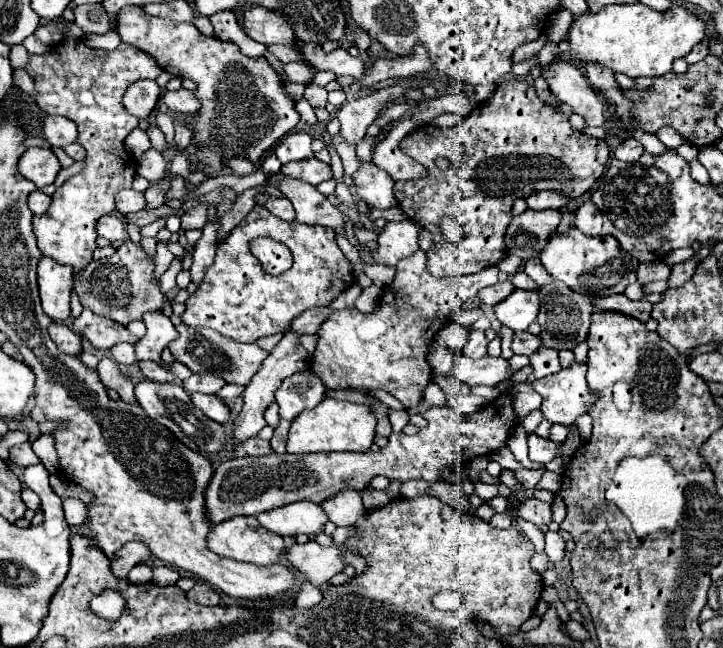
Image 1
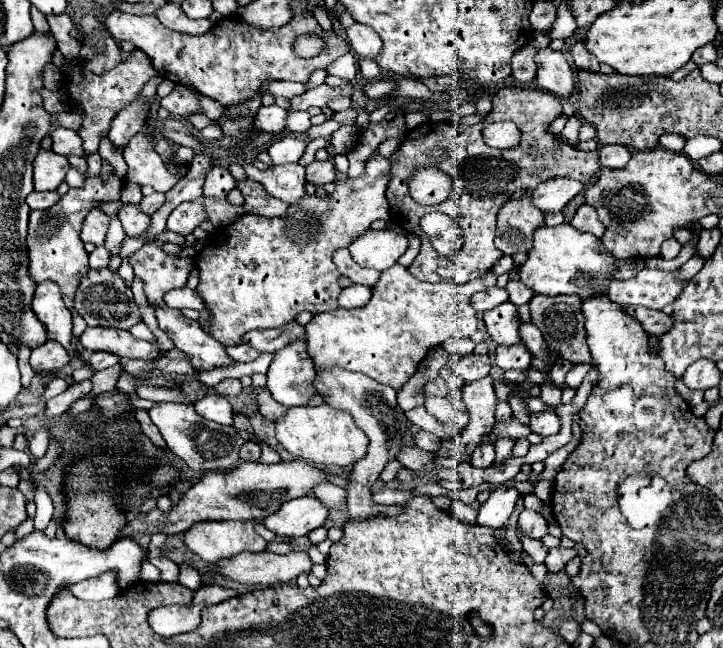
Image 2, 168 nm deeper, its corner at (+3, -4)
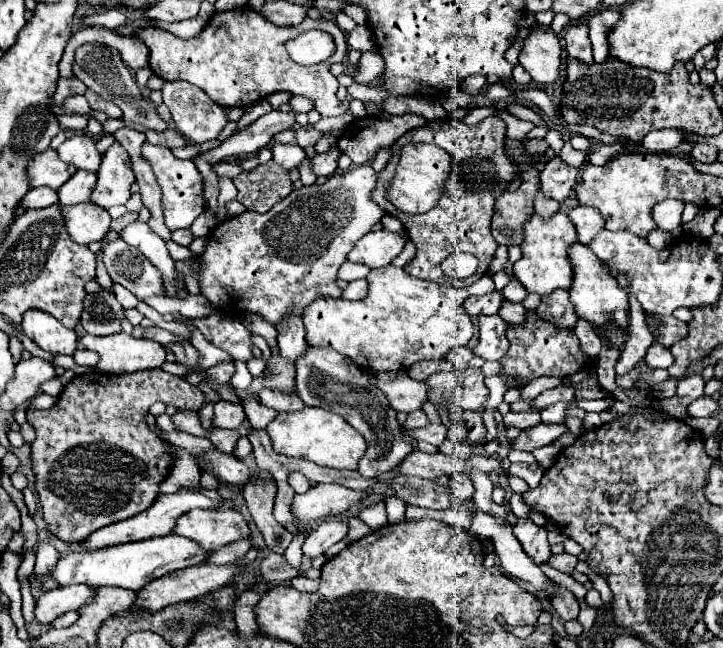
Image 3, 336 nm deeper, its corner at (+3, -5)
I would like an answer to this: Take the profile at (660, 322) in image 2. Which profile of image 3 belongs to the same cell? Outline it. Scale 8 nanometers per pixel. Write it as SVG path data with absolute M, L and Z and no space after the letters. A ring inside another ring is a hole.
M659 317L663 321L663 327L659 329L659 335L655 337L657 343L663 347L671 347L673 343L687 337L687 323L675 319L675 317Z

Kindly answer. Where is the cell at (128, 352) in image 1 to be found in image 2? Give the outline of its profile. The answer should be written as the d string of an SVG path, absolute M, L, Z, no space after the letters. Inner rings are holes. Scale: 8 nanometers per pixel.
M93 352L91 358L89 358L89 364L95 368L95 370L105 370L105 368L111 368L119 362L119 358L111 352Z

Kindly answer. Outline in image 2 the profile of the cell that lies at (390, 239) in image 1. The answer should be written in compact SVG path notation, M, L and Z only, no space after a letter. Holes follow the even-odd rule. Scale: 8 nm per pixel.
M367 230L349 246L349 250L357 264L383 272L397 264L399 256L407 250L407 236L391 230Z

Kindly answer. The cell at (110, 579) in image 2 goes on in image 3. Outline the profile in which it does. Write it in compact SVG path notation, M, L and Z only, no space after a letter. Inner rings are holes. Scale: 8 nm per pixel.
M65 585L43 593L35 603L35 619L39 625L51 625L59 615L77 611L91 597L89 585Z

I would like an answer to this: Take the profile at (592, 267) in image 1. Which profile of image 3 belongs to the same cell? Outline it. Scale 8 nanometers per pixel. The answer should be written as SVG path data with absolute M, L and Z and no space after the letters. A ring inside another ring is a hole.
M557 211L551 217L541 217L537 213L523 227L523 243L521 251L523 257L513 265L515 277L523 283L527 291L545 295L553 289L569 289L571 287L571 265L567 259L567 249L577 241L577 231L573 223L563 211Z

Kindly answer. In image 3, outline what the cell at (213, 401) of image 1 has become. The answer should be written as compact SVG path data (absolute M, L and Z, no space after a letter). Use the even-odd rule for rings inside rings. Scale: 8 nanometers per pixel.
M219 399L215 403L215 427L223 427L223 429L237 429L243 421L245 421L245 411L243 407L231 407L231 405L237 405L237 403L231 403L231 401L223 401Z

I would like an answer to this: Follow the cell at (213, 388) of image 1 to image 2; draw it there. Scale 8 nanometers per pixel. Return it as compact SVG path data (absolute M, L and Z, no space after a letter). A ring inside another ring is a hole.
M225 378L225 380L221 380L217 386L213 386L211 390L217 392L219 396L237 396L237 394L243 392L241 382L235 380L235 378Z

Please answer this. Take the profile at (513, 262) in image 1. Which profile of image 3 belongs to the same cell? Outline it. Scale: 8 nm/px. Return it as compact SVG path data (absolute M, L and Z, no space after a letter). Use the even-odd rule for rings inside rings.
M497 247L497 253L495 253L495 257L493 257L493 261L491 261L491 267L489 267L489 273L493 275L493 273L497 273L497 271L501 271L501 269L505 269L505 265L507 265L507 247Z

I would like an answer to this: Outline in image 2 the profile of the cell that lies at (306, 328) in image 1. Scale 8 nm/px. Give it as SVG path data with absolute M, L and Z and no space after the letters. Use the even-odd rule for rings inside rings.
M291 320L289 324L281 328L269 328L269 330L257 330L257 332L247 332L245 342L255 346L261 352L277 352L285 348L291 342L305 340L305 326L299 322Z

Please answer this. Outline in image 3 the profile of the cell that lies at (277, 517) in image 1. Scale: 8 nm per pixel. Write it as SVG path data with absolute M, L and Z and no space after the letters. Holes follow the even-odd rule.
M319 483L303 495L295 495L293 513L301 525L313 525L329 517L337 517L357 505L365 491L353 491L337 483Z

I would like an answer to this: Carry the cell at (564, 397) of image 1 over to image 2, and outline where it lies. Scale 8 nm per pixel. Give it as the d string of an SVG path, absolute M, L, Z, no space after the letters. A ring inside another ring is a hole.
M547 406L541 412L531 414L529 428L541 436L551 436L561 430L561 420L557 416L557 406Z

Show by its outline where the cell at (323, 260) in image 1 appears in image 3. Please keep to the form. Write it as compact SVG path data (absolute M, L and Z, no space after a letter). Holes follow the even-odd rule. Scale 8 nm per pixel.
M369 165L353 167L347 173L331 175L323 185L309 185L301 189L293 189L283 201L279 201L267 213L245 211L237 217L231 217L219 223L211 235L203 259L201 269L201 293L213 303L217 311L241 315L243 313L259 313L269 323L277 323L285 311L303 313L303 309L315 297L341 297L341 289L335 285L337 269L347 261L347 253L353 249L355 241L371 231L375 223L385 215L379 205L375 205L369 197L375 185L375 171Z

